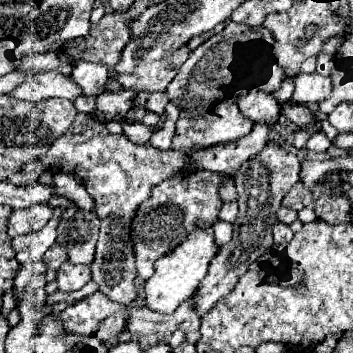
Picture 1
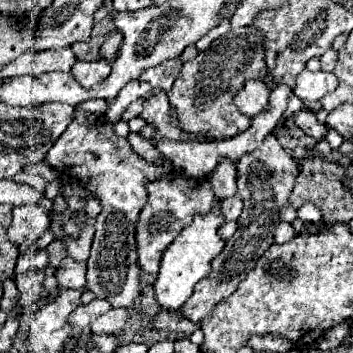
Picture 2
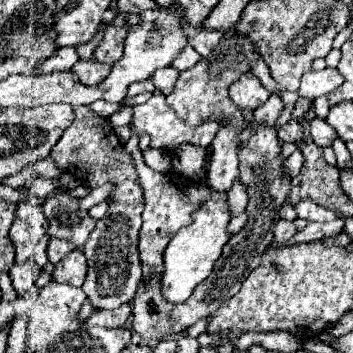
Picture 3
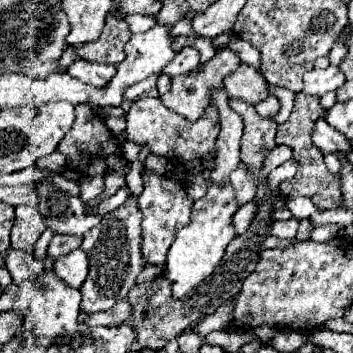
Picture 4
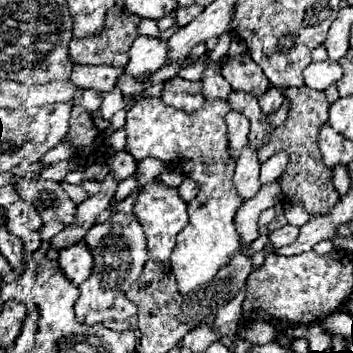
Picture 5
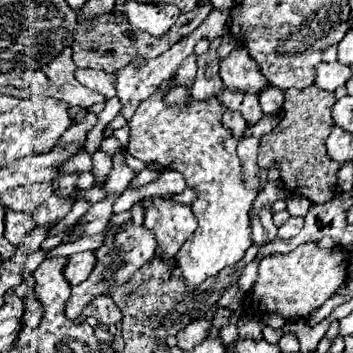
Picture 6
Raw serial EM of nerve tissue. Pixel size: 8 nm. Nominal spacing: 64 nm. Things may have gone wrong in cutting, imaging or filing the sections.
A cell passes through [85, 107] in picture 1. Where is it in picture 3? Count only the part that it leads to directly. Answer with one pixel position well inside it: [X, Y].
[101, 108]

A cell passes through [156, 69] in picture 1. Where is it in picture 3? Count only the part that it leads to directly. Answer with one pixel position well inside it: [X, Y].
[165, 79]

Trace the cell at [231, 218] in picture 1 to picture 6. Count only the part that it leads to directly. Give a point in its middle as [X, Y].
[248, 149]

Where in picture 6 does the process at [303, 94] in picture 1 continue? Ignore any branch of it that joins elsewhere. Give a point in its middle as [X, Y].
[330, 76]

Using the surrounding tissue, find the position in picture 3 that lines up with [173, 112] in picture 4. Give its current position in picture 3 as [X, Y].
[173, 112]

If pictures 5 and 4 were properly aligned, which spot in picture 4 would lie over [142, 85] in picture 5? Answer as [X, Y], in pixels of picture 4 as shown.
[141, 86]

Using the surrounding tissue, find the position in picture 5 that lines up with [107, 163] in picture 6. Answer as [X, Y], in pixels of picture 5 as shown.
[102, 165]

